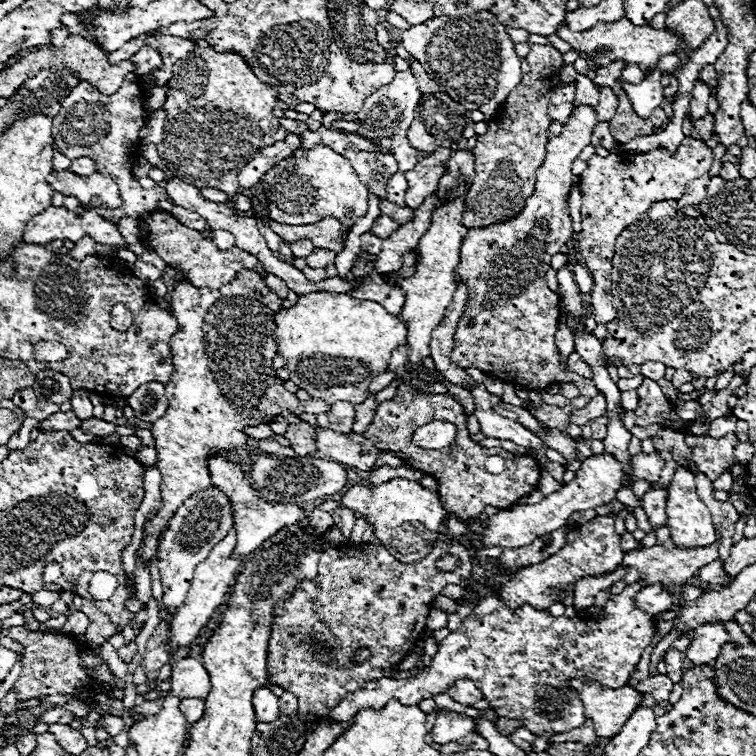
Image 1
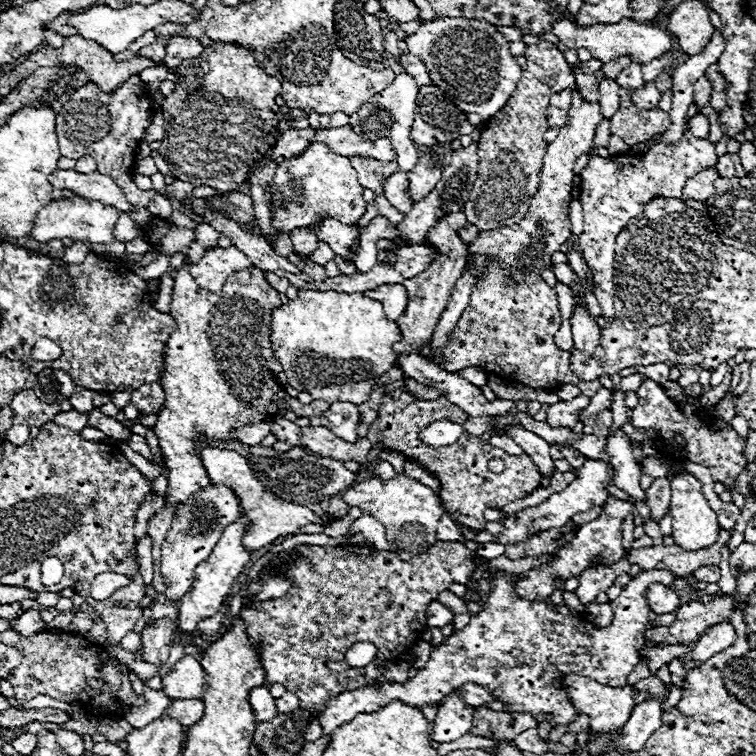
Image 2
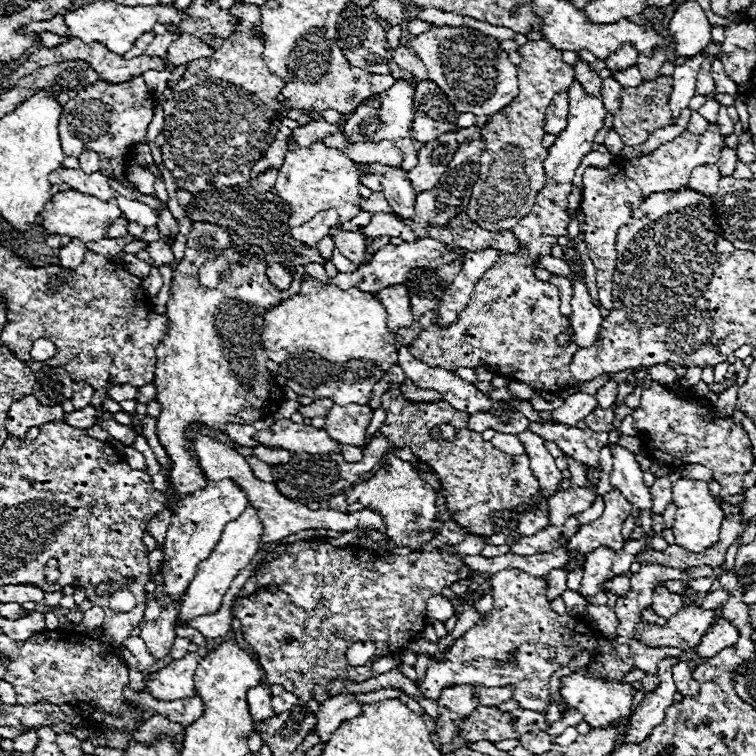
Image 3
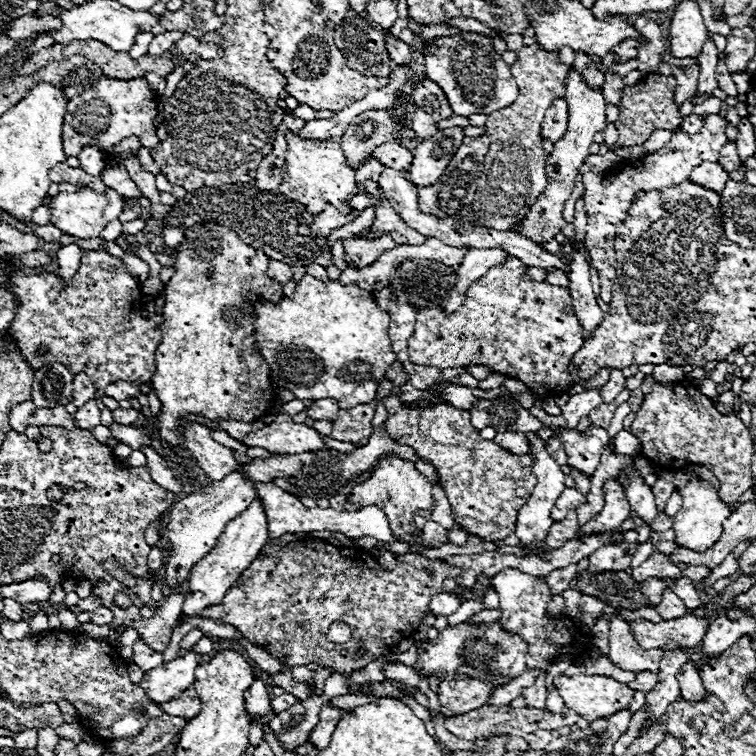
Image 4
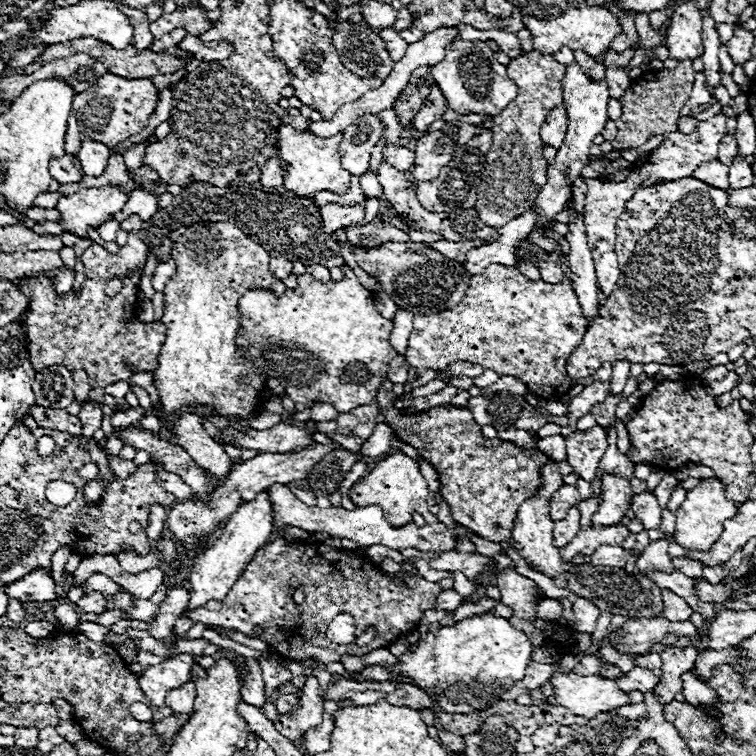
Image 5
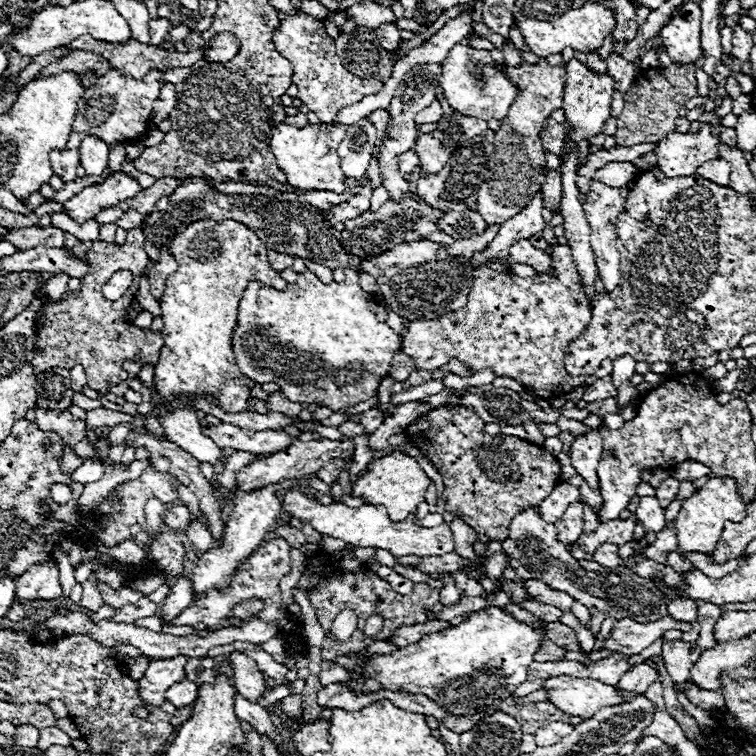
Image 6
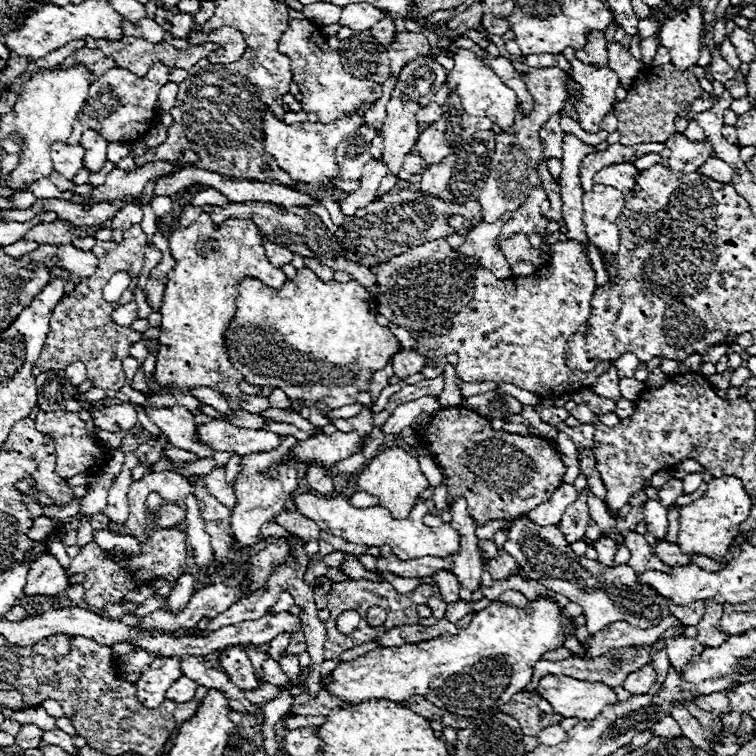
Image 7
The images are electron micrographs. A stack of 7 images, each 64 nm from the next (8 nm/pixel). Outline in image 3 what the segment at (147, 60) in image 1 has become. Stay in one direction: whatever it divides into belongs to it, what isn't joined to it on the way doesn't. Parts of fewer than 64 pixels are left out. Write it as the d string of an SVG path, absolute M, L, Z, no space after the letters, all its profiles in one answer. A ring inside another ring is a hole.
M170 32L170 34L164 34L164 36L156 36L154 40L152 40L152 44L146 48L146 56L152 56L152 58L164 58L166 56L166 52L168 52L168 46L170 46L170 42L174 42L174 40L178 40L180 38L180 34L174 34L174 32Z

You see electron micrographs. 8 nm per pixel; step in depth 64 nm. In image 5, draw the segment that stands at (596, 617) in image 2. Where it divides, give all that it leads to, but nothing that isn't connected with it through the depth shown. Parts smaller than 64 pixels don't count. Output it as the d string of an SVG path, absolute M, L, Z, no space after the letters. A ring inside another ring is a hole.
M644 654L644 656L638 656L638 666L644 666L644 668L650 668L654 674L658 674L659 678L662 676L662 660L660 660L660 654Z

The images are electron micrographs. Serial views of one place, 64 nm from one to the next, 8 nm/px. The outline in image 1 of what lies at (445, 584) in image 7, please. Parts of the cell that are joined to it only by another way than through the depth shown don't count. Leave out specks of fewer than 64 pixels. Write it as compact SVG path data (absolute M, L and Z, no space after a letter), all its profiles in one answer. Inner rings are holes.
M432 606L426 624L428 624L428 630L440 630L440 628L444 628L448 624L448 614L444 610Z

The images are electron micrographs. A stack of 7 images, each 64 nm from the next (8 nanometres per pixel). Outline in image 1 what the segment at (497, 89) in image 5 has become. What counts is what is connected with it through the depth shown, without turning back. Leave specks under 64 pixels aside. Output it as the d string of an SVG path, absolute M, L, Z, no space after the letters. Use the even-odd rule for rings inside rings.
M490 12L432 18L424 24L412 26L410 30L402 30L400 42L406 52L422 62L430 78L444 92L448 92L452 100L470 112L480 110L486 120L494 116L498 106L508 98L520 78L520 64L518 56L514 54L514 42L506 34L506 26L500 24Z

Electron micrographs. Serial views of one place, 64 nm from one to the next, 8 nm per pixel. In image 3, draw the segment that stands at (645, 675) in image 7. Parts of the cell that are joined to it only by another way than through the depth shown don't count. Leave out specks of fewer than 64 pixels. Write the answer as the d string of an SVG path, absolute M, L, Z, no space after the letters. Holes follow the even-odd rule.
M646 674L642 680L632 682L632 688L642 690L642 692L652 692L658 688L658 676L656 674Z

